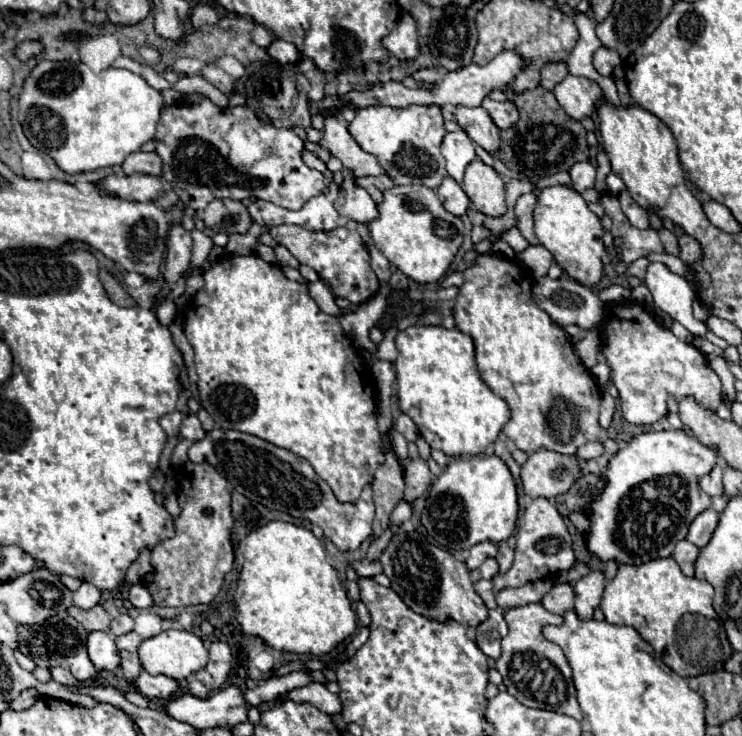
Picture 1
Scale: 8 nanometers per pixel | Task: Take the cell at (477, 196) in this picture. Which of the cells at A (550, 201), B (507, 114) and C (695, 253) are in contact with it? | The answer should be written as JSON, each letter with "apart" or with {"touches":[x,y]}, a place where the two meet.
{"A":"apart","B":"apart","C":"apart"}

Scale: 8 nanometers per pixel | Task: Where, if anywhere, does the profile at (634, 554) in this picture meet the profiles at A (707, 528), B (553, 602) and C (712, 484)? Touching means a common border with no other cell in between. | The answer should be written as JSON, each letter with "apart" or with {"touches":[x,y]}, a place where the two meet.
{"A":{"touches":[693,520]},"B":"apart","C":{"touches":[702,478]}}

